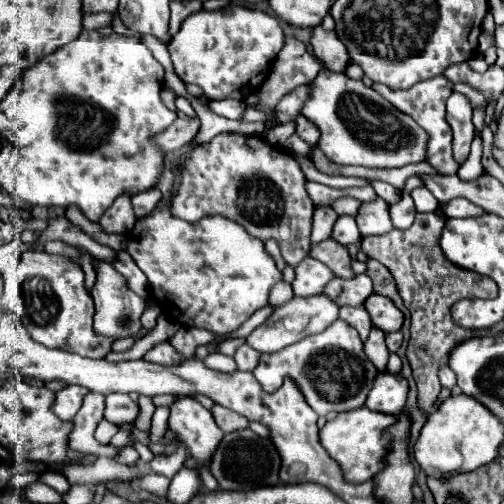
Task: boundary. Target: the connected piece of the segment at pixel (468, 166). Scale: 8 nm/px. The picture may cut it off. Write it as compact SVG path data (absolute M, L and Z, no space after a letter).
M476 132L474 142L472 142L472 152L468 156L468 160L458 168L458 176L462 180L476 180L478 176L482 176L484 168L482 168L482 138L480 132Z

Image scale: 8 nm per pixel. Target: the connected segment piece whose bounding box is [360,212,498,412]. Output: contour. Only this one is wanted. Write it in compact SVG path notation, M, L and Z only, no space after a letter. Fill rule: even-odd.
M418 212L414 224L410 230L400 232L392 230L382 236L366 236L360 240L360 250L378 262L382 262L394 276L398 284L398 292L404 300L404 306L412 314L412 326L410 326L410 344L408 344L408 360L412 366L414 380L418 384L418 404L422 410L430 410L442 390L438 380L440 366L448 364L448 356L452 348L462 344L464 340L470 340L472 336L478 336L478 332L470 332L464 328L458 328L452 322L450 306L464 298L496 298L498 288L496 282L488 276L480 276L478 272L466 272L466 268L460 268L452 264L444 252L440 252L440 230L446 224L446 216L440 216L438 212Z

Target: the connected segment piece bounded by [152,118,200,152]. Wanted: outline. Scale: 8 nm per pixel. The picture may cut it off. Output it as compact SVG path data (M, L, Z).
M178 118L170 128L166 128L164 132L158 132L156 136L152 136L152 142L160 150L170 152L170 150L176 150L176 148L184 146L186 142L190 142L196 136L198 128L200 128L200 120L198 118L192 118L192 120Z

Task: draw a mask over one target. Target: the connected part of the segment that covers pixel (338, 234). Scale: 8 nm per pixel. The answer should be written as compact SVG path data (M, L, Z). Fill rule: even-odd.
M338 216L336 224L334 224L334 230L332 230L332 238L344 246L352 244L352 242L358 242L362 236L356 228L356 222L352 216Z

